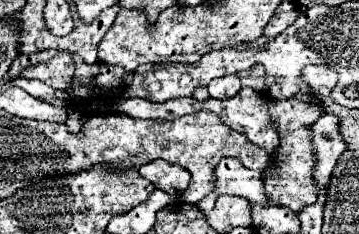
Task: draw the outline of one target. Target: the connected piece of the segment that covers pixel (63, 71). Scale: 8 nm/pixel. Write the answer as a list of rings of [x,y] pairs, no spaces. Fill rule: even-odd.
[[[60,53],[48,63],[38,63],[34,67],[28,67],[22,77],[26,79],[38,79],[54,89],[66,89],[74,77],[74,61],[72,55]]]

